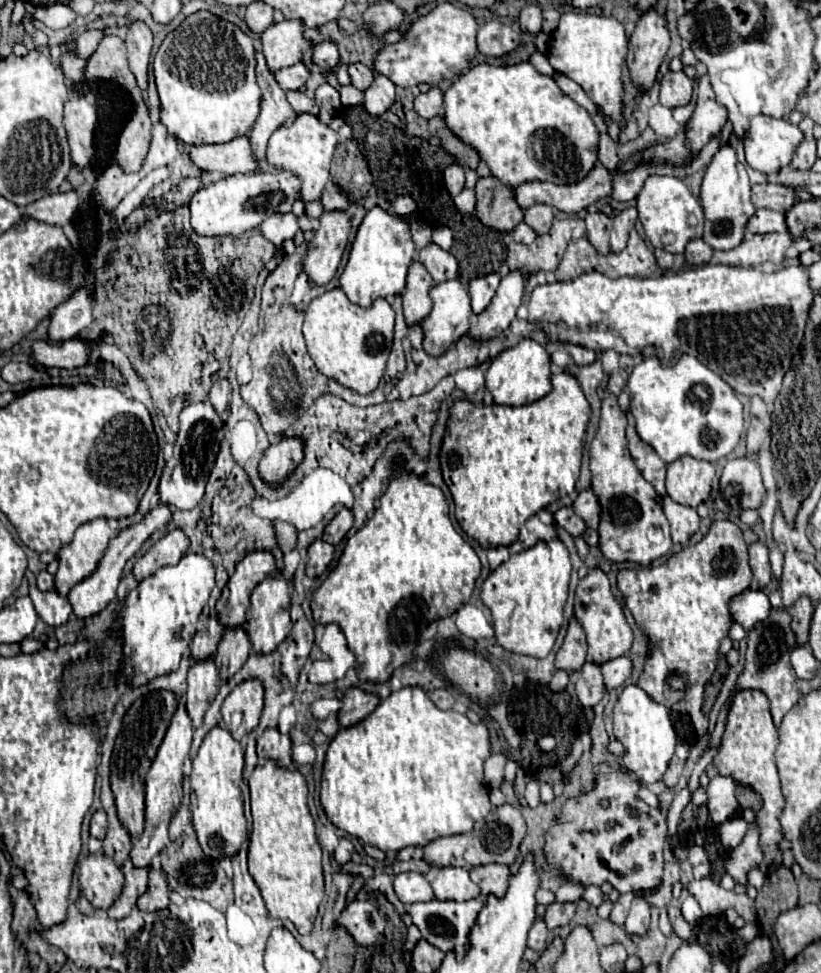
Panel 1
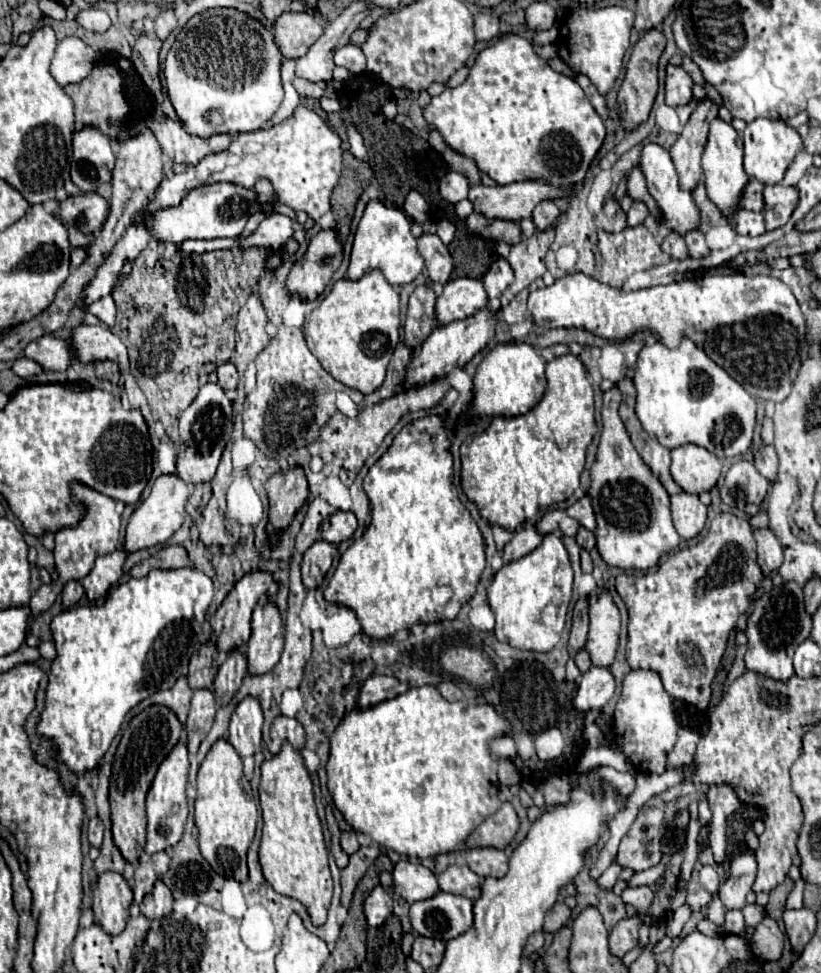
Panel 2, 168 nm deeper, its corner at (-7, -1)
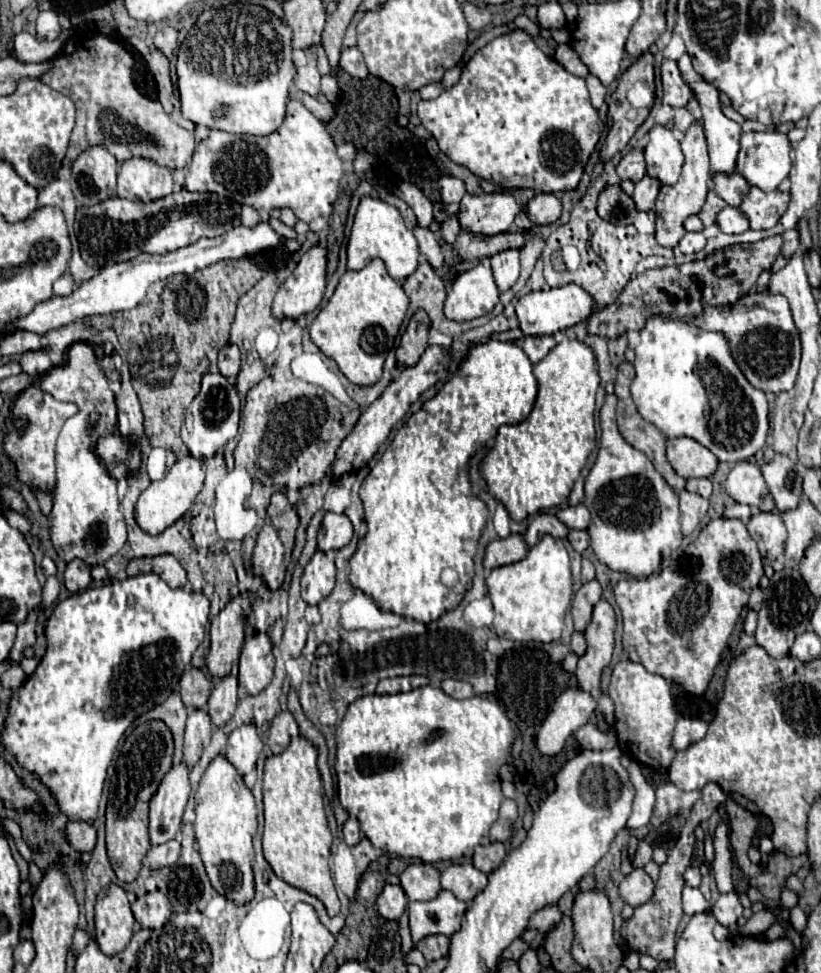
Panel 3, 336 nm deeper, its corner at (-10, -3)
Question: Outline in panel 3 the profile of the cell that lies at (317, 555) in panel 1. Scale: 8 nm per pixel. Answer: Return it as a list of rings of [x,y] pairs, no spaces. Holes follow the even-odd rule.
[[[316,552],[302,574],[302,598],[306,604],[316,606],[322,602],[334,588],[336,568],[334,562],[324,554]]]

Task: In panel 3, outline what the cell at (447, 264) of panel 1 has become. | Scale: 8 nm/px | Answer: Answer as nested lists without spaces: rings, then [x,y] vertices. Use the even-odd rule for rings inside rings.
[[[414,226],[414,236],[420,244],[420,252],[426,254],[428,262],[434,266],[434,268],[440,268],[444,264],[444,256],[440,252],[440,244],[436,240],[436,234],[430,230],[430,228],[420,228],[420,226]]]

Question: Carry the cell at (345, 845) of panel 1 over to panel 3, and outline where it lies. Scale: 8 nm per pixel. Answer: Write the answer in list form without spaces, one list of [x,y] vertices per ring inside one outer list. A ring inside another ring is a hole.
[[[348,818],[344,822],[342,830],[344,830],[344,840],[346,840],[348,846],[354,846],[354,844],[360,842],[360,824],[358,824],[356,818]]]

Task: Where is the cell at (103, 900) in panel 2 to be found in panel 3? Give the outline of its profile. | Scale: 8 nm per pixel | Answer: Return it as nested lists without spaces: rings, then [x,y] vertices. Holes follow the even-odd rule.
[[[110,884],[98,896],[96,902],[96,944],[102,954],[114,956],[124,950],[132,938],[134,930],[134,914],[130,910],[126,892]]]

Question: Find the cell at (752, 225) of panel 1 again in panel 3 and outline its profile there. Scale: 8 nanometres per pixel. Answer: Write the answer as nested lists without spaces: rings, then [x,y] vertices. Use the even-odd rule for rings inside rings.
[[[726,206],[724,210],[718,212],[716,226],[726,234],[740,234],[750,228],[746,216],[738,208],[732,208],[732,206]]]

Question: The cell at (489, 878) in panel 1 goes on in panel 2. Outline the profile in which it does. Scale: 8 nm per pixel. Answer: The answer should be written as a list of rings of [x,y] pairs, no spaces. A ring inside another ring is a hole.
[[[481,848],[481,850],[467,850],[465,852],[467,866],[477,872],[481,878],[501,878],[507,872],[509,860],[503,850],[495,848]]]

